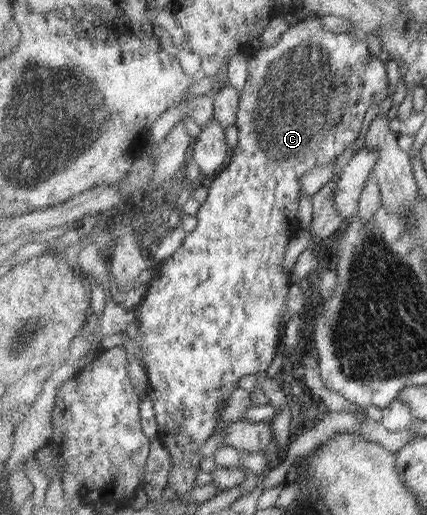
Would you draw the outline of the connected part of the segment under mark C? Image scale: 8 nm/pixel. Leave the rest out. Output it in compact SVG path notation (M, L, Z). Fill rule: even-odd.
M319 17L307 18L307 20L290 27L280 37L276 45L263 46L256 53L251 55L249 66L247 67L248 78L245 87L241 90L241 102L237 113L236 127L238 129L239 142L232 150L227 167L215 176L208 188L208 196L202 204L197 215L197 226L195 230L188 232L182 244L170 253L165 253L163 260L157 265L153 273L151 285L148 287L139 306L135 309L137 313L138 344L146 356L146 369L149 389L146 395L152 398L156 410L156 419L159 422L158 439L163 441L168 453L172 467L168 482L174 490L174 497L188 493L192 487L196 487L196 477L200 471L202 456L196 454L196 449L206 443L220 421L220 405L223 401L230 399L230 395L238 389L240 379L246 375L254 375L260 371L266 371L278 351L281 337L280 330L283 323L283 312L286 307L286 300L289 299L290 274L284 269L284 262L292 238L302 230L299 221L299 205L303 196L301 184L302 176L312 171L319 165L328 165L340 158L340 153L354 146L354 142L360 137L360 131L364 127L366 111L374 104L379 104L388 97L390 93L390 81L388 81L388 71L386 62L381 61L378 56L368 53L368 43L363 39L354 37L348 32L344 34L328 31Z

